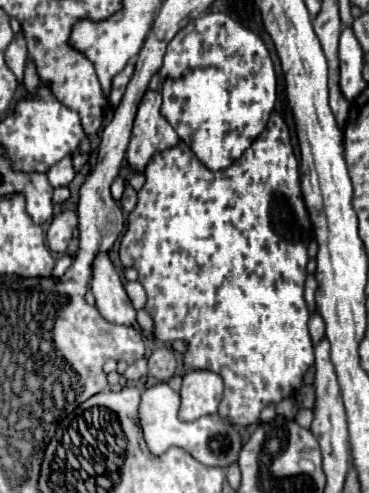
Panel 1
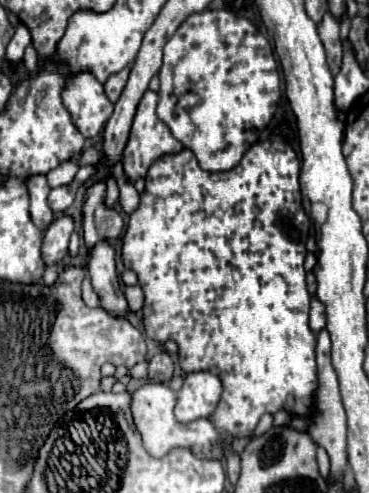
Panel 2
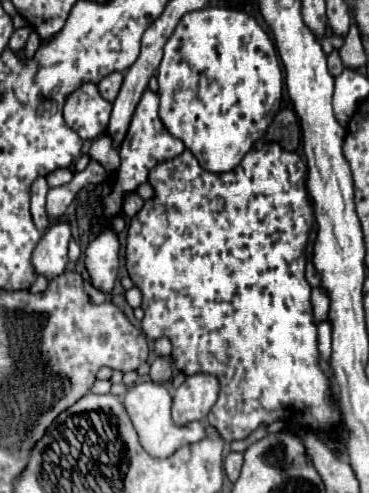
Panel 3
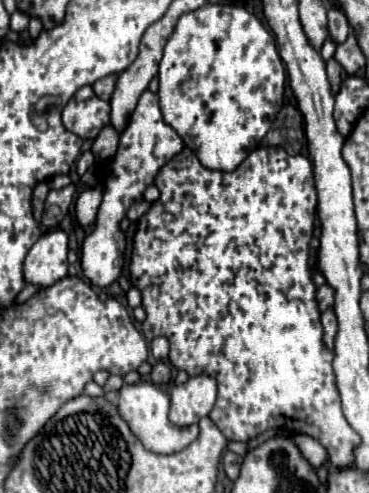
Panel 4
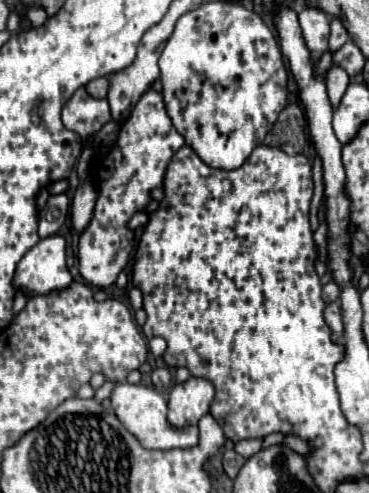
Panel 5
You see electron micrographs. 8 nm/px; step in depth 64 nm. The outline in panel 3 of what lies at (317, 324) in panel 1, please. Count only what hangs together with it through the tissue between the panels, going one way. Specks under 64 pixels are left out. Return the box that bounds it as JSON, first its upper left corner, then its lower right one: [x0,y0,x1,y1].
[312,288,330,322]

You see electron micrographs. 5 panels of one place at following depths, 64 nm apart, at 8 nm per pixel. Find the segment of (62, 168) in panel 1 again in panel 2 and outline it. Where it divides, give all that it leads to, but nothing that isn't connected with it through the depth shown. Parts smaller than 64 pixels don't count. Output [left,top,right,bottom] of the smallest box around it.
[46,162,78,188]

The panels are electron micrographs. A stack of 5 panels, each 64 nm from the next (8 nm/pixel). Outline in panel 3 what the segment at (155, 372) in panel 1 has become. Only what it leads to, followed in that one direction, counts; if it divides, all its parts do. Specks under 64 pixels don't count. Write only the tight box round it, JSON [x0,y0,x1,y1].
[150,356,172,384]

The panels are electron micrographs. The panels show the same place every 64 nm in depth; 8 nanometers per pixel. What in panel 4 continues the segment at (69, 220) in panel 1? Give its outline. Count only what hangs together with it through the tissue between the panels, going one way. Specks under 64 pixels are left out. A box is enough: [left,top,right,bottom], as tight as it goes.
[24,230,68,288]

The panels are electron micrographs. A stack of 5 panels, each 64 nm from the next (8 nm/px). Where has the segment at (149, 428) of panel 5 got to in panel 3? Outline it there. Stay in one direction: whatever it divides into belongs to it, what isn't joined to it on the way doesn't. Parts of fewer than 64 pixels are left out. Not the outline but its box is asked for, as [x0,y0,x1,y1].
[124,382,206,458]

